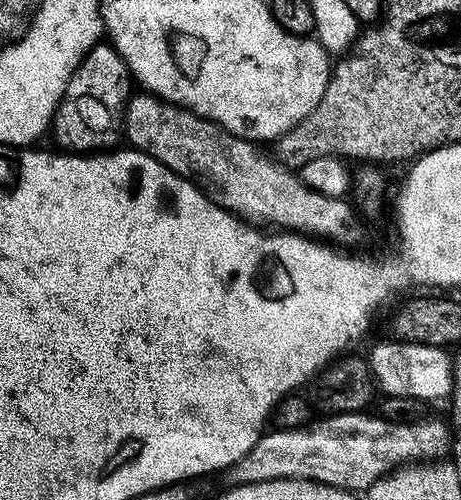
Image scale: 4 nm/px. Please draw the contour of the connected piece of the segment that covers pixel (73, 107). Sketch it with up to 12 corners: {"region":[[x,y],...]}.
{"region":[[107,41],[74,68],[52,117],[64,152],[124,133],[134,79]]}

